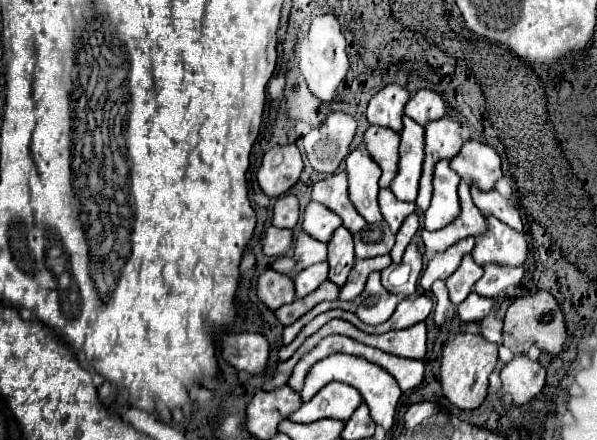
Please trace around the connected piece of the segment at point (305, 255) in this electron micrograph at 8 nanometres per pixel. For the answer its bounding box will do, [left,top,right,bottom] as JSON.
[271,233,327,277]

